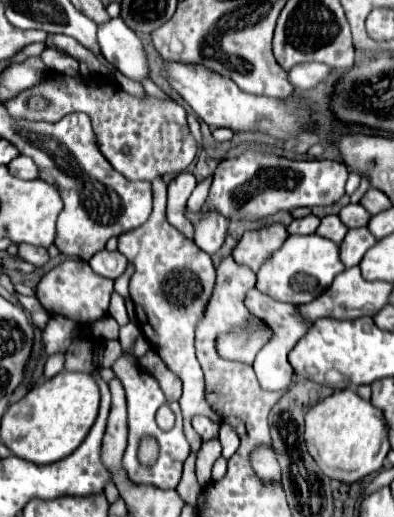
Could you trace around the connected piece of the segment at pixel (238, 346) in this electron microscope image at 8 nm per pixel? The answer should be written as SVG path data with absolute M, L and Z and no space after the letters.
M263 321L259 327L247 329L249 337L235 337L233 333L223 333L215 339L215 349L223 359L233 359L241 363L253 363L257 351L273 337L273 329Z

